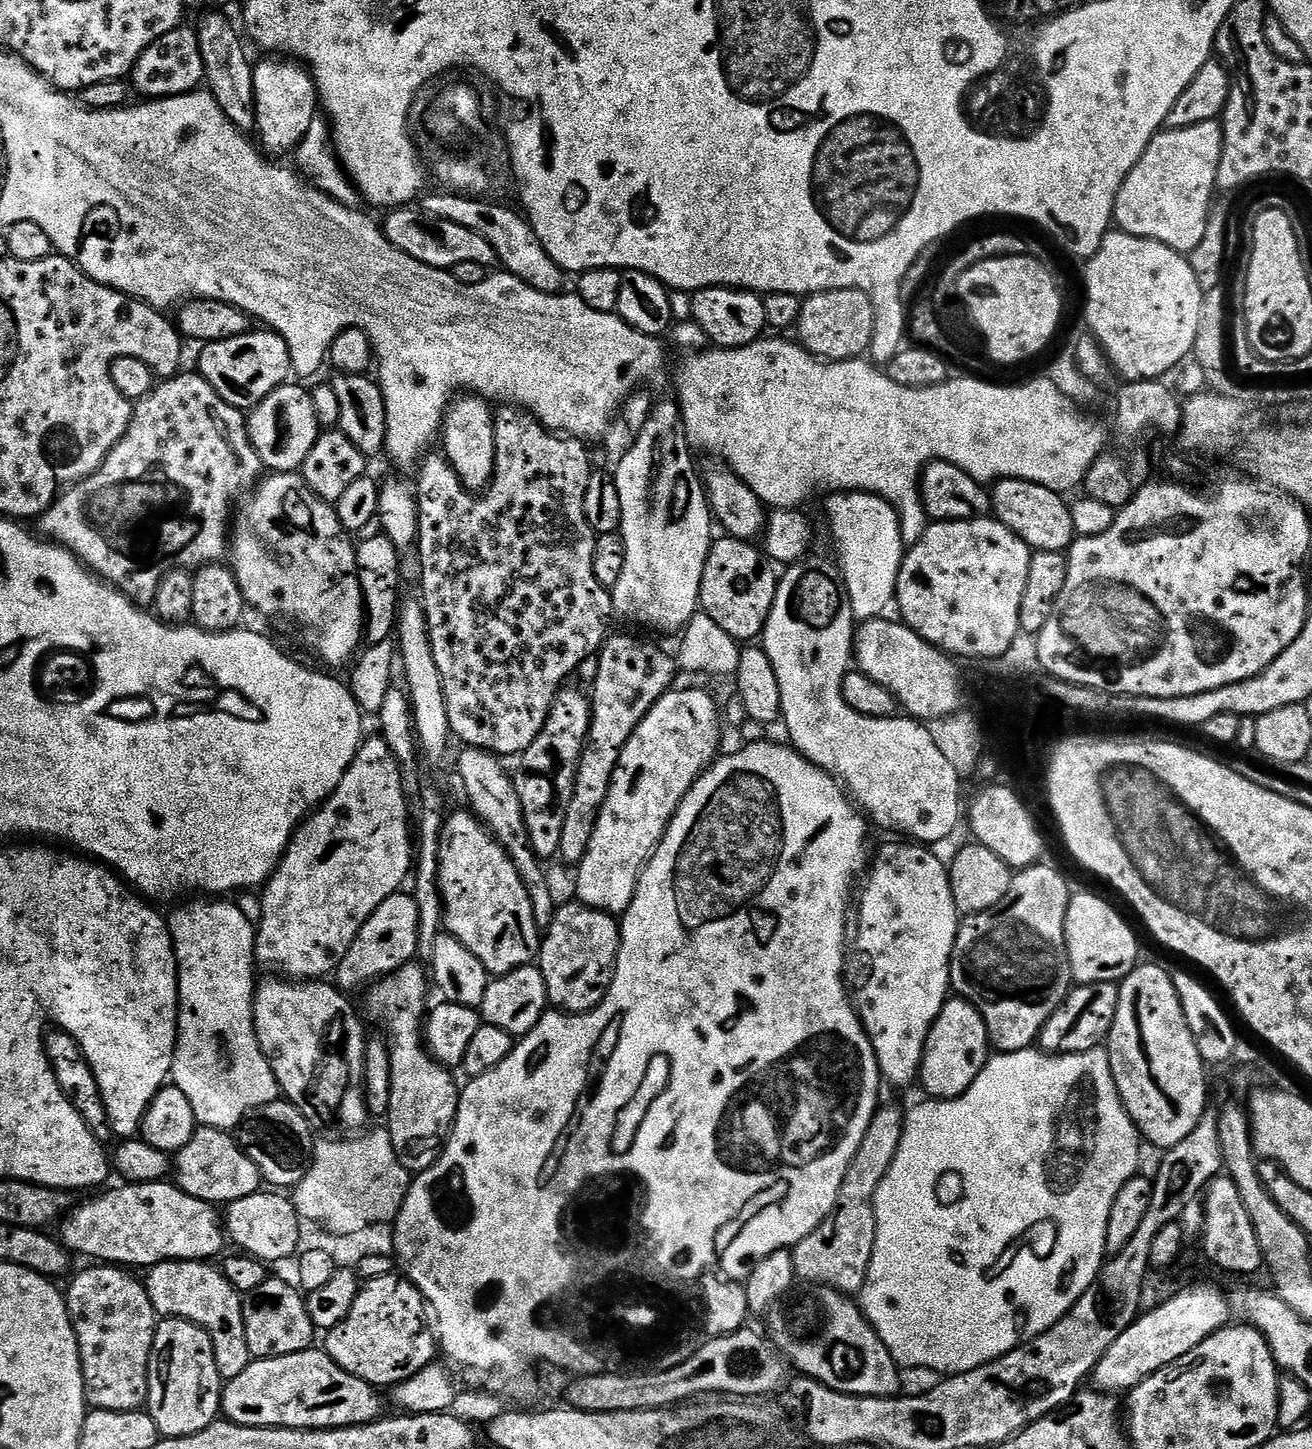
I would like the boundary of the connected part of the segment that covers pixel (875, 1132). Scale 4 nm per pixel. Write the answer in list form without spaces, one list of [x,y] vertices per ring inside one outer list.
[[[881,1103],[872,1116],[870,1126],[866,1126],[866,1134],[862,1138],[862,1146],[854,1154],[850,1166],[846,1170],[846,1178],[842,1178],[842,1186],[838,1190],[836,1205],[833,1206],[831,1214],[821,1222],[802,1242],[798,1242],[791,1249],[792,1268],[797,1277],[808,1286],[823,1286],[832,1288],[835,1292],[845,1294],[859,1293],[864,1286],[864,1279],[870,1266],[870,1258],[874,1250],[874,1238],[876,1237],[876,1191],[890,1166],[894,1162],[894,1154],[900,1145],[900,1138],[904,1133],[905,1109],[896,1104]]]

